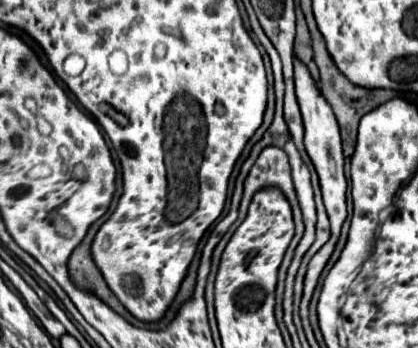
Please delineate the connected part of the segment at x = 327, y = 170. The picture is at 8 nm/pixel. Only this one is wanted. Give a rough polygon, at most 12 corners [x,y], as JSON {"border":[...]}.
{"border":[[294,57],[304,145],[330,217],[328,243],[312,257],[300,303],[308,303],[346,219],[338,121],[308,67]]}

